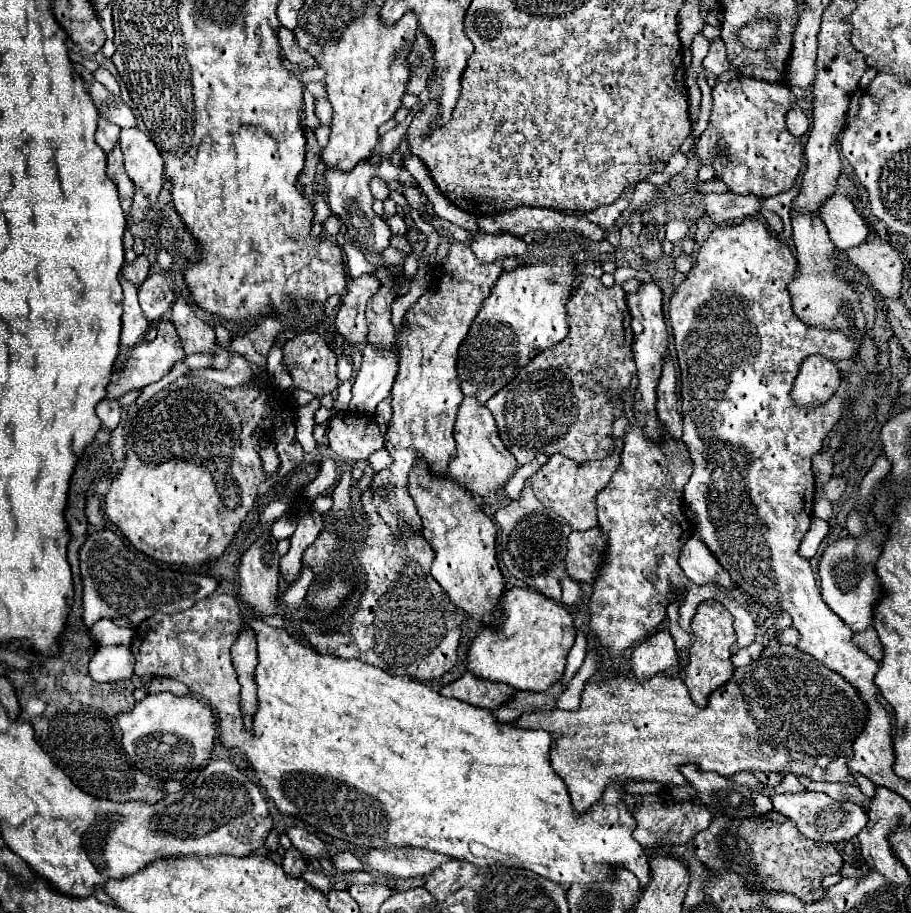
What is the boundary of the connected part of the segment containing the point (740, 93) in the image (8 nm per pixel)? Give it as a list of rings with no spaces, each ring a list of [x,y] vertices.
[[[740,76],[730,82],[718,82],[712,88],[712,102],[714,106],[708,128],[702,132],[702,136],[696,142],[696,158],[700,166],[704,164],[712,166],[716,176],[724,180],[730,186],[730,190],[736,194],[758,194],[762,198],[768,198],[790,190],[803,166],[804,154],[800,138],[792,136],[786,128],[786,114],[796,104],[794,92],[780,84],[770,84]]]

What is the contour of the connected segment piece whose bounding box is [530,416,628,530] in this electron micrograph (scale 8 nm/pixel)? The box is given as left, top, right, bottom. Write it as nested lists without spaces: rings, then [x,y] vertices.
[[[622,416],[614,422],[612,428],[612,440],[614,440],[614,452],[608,454],[602,460],[588,460],[588,462],[574,462],[562,454],[552,454],[548,458],[548,462],[544,466],[540,466],[540,470],[536,474],[530,476],[532,488],[536,498],[550,510],[554,510],[556,514],[560,514],[566,524],[572,530],[590,530],[596,528],[596,504],[594,504],[594,496],[608,484],[608,478],[612,476],[612,470],[616,470],[616,464],[620,464],[620,450],[622,450],[622,434],[624,428],[628,426],[628,418]]]

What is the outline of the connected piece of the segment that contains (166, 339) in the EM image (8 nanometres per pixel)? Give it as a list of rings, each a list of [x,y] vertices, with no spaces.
[[[166,318],[160,320],[160,322],[158,322],[158,336],[156,336],[156,340],[152,340],[152,342],[142,340],[140,344],[136,344],[136,346],[132,348],[130,358],[128,358],[128,364],[126,364],[120,380],[118,380],[116,384],[110,384],[110,386],[106,388],[106,398],[110,398],[110,400],[112,400],[112,398],[120,398],[120,396],[124,396],[126,392],[142,390],[144,386],[148,386],[148,384],[152,384],[152,382],[158,382],[160,378],[164,378],[164,376],[172,370],[172,366],[174,366],[178,360],[184,360],[184,356],[186,356],[186,354],[184,354],[184,350],[182,350],[182,342],[180,342],[180,336],[178,336],[174,324],[172,324],[170,320],[166,320]]]

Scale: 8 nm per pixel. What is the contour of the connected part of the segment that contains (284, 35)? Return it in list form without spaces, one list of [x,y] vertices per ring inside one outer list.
[[[280,28],[280,30],[278,30],[278,38],[280,38],[280,48],[282,48],[282,54],[284,54],[286,60],[290,60],[290,62],[294,62],[294,64],[302,64],[302,66],[306,66],[306,68],[318,66],[318,64],[316,64],[316,58],[314,58],[312,54],[308,54],[308,50],[296,46],[298,42],[296,42],[296,36],[294,36],[292,30]]]

